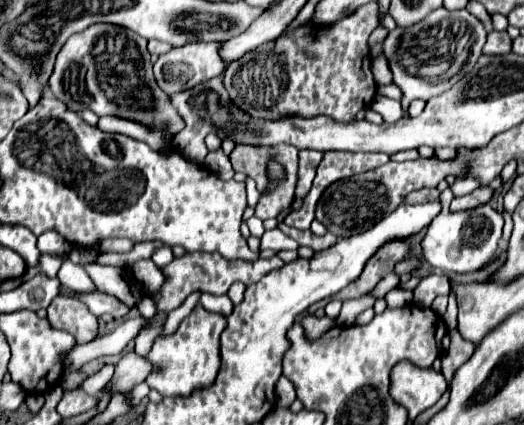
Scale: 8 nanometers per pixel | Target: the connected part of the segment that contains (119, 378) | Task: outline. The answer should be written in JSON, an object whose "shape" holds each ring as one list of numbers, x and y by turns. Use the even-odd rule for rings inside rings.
{"shape":[[128,351,128,353,124,353,122,361,118,363,116,375,114,375,114,379,110,381,110,385,104,389,104,393,106,393,106,391,112,391,112,395,116,395,116,393,120,393,120,391,132,389,134,385,144,383,146,377,148,377,154,369,156,369,156,367,152,367,152,363,140,359,134,351]]}

